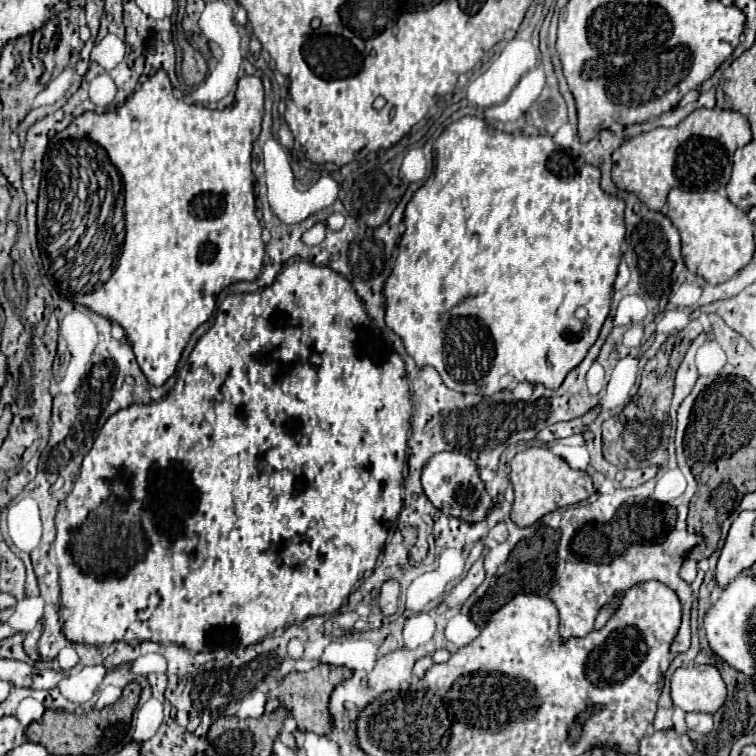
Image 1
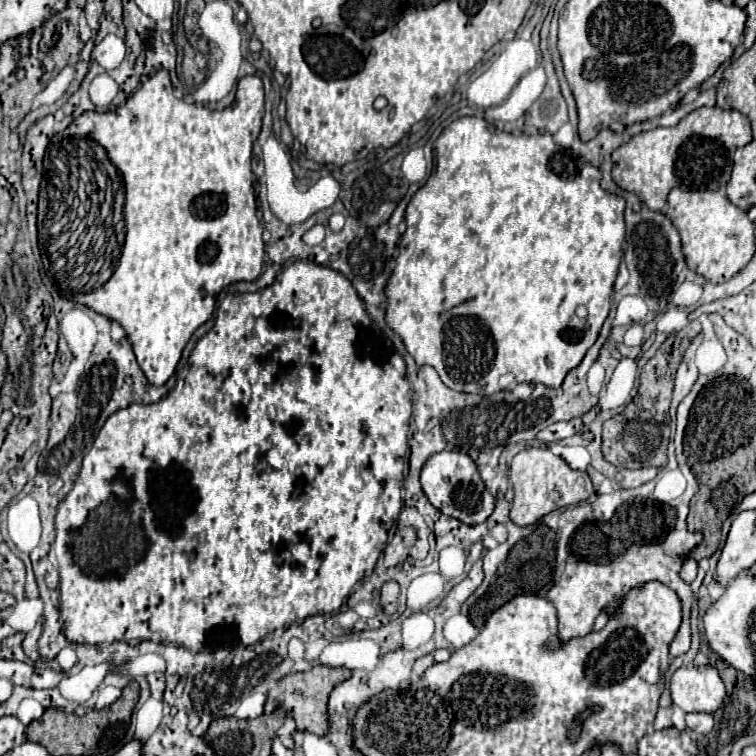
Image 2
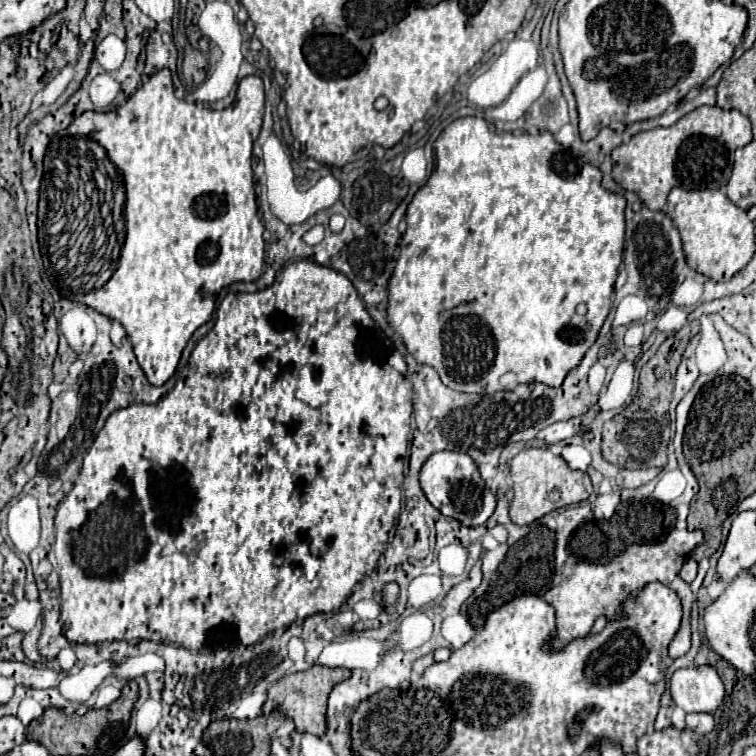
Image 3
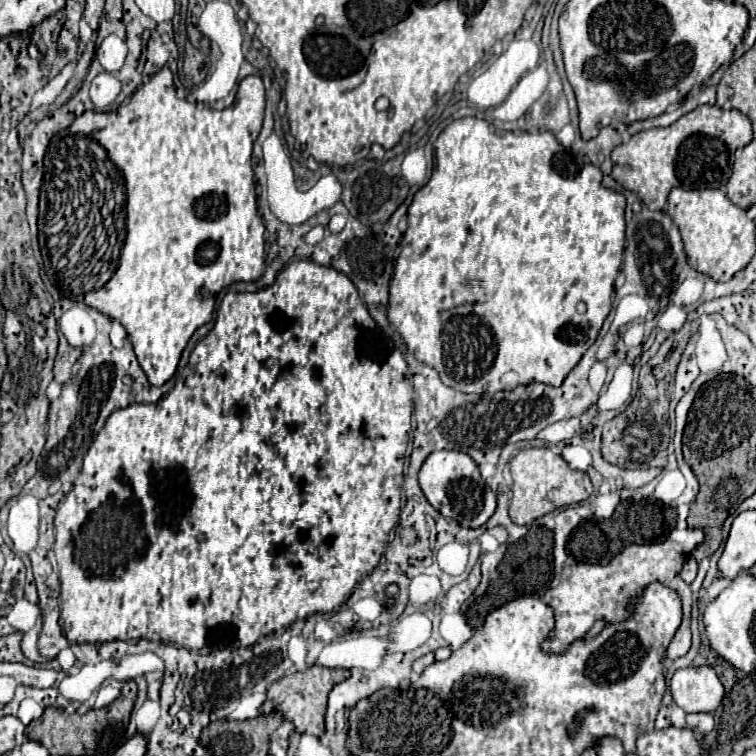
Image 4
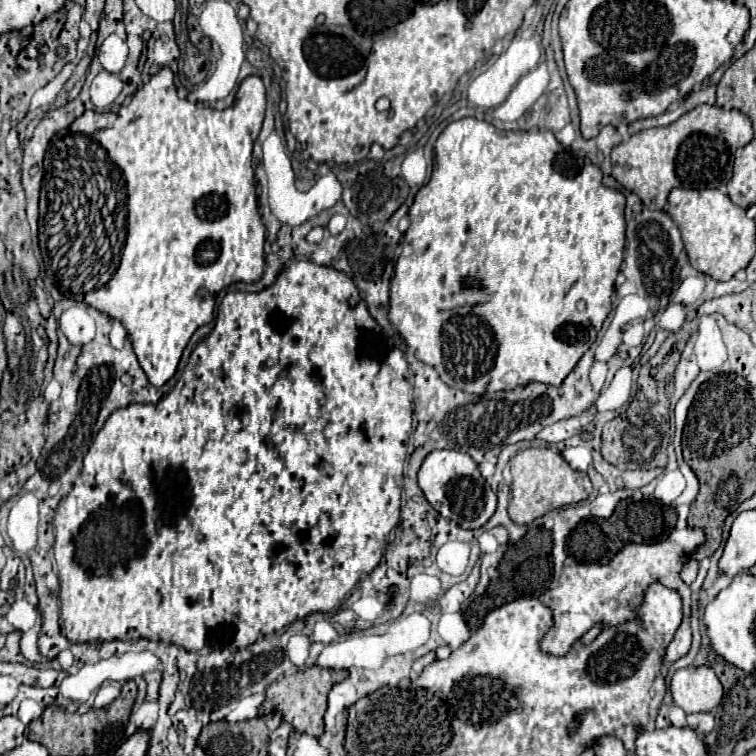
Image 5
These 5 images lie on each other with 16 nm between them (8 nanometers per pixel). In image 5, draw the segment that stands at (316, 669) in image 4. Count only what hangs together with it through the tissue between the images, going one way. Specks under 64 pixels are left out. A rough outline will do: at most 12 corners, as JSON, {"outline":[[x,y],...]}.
{"outline":[[310,666],[266,700],[310,736],[324,732],[326,696],[344,670]]}

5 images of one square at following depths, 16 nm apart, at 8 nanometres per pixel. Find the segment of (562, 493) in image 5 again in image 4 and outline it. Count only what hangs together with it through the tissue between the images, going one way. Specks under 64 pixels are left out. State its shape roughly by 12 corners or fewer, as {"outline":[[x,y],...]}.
{"outline":[[550,448],[510,460],[510,518],[536,518],[592,494],[586,472]]}

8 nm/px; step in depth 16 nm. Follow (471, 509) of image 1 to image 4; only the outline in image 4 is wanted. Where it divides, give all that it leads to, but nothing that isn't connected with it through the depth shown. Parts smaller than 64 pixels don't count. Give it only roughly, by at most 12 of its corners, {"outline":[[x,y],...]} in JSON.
{"outline":[[432,452],[418,472],[426,500],[464,528],[496,510],[476,462]]}

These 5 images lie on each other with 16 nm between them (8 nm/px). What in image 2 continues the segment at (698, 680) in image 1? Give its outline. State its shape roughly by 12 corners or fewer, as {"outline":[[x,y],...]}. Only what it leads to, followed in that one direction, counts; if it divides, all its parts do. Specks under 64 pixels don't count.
{"outline":[[714,666],[670,678],[684,712],[716,712],[726,688]]}

